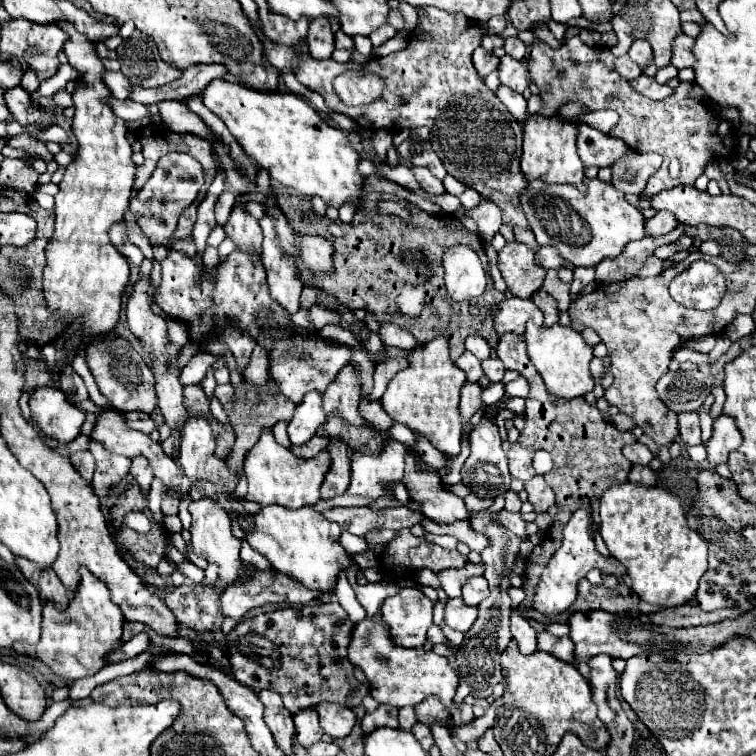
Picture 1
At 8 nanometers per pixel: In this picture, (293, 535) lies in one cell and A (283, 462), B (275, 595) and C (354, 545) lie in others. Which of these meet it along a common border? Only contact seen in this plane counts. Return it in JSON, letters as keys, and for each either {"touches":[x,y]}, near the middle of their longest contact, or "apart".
{"A":{"touches":[291,508]},"B":{"touches":[297,580]},"C":{"touches":[342,545]}}

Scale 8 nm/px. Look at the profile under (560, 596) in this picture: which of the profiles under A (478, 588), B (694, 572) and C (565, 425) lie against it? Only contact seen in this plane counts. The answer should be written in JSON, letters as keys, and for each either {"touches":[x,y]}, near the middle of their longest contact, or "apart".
{"A":"apart","B":{"touches":[620,563]},"C":{"touches":[574,511]}}

